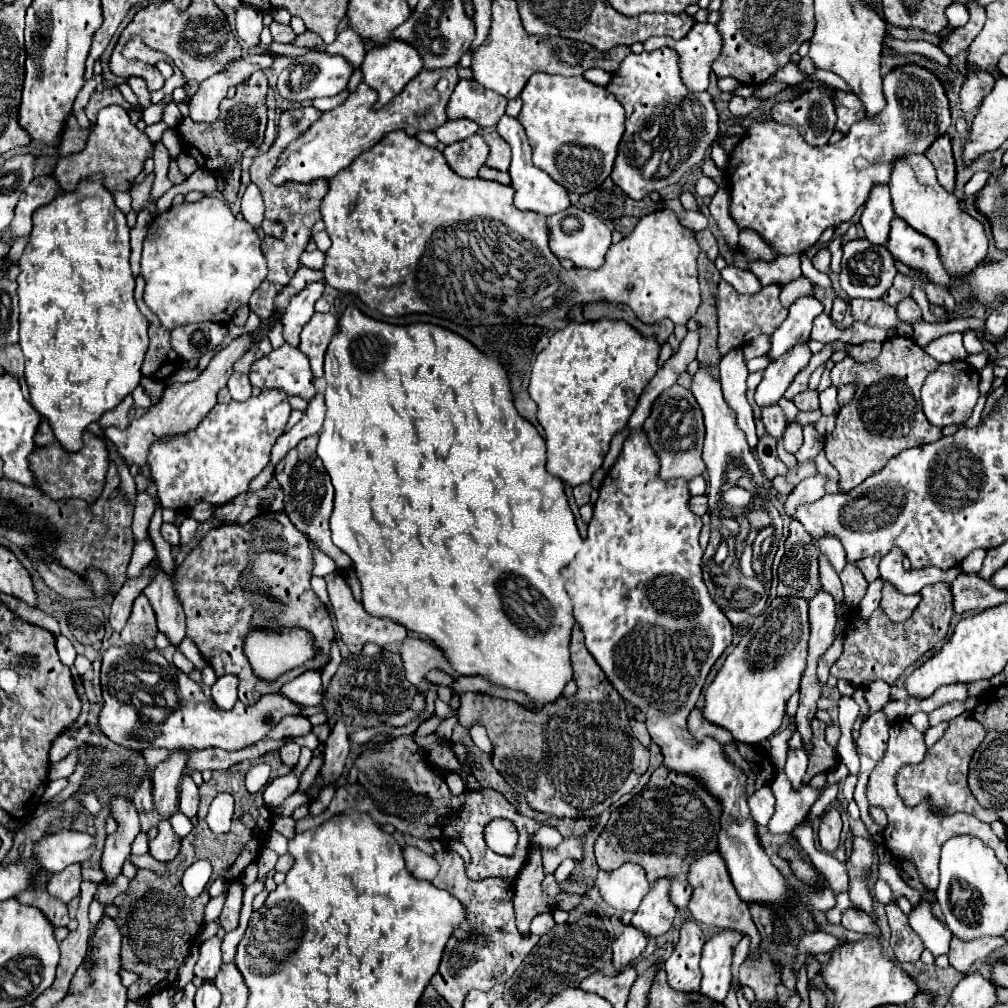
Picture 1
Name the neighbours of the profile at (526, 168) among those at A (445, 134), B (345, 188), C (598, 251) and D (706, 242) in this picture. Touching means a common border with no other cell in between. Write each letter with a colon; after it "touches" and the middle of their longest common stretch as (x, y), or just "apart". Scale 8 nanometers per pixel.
A: apart
B: touches (523, 209)
C: touches (558, 211)
D: apart

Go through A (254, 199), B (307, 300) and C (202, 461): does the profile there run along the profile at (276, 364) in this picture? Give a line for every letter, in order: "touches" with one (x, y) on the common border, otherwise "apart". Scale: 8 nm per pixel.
A: apart
B: touches (291, 345)
C: touches (278, 390)

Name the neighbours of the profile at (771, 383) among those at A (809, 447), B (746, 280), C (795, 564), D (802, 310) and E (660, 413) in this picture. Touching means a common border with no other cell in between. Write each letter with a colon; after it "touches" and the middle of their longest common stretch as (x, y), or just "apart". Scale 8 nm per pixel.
A: apart
B: apart
C: apart
D: touches (788, 351)
E: apart

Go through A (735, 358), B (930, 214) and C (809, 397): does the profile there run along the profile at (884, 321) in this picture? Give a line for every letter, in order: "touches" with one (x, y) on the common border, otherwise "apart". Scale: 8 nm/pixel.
A: apart
B: apart
C: apart

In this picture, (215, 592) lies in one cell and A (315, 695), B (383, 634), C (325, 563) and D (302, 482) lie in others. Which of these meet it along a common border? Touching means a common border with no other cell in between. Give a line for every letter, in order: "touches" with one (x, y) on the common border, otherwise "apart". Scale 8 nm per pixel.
A: touches (297, 677)
B: touches (333, 619)
C: touches (311, 559)
D: touches (297, 526)

